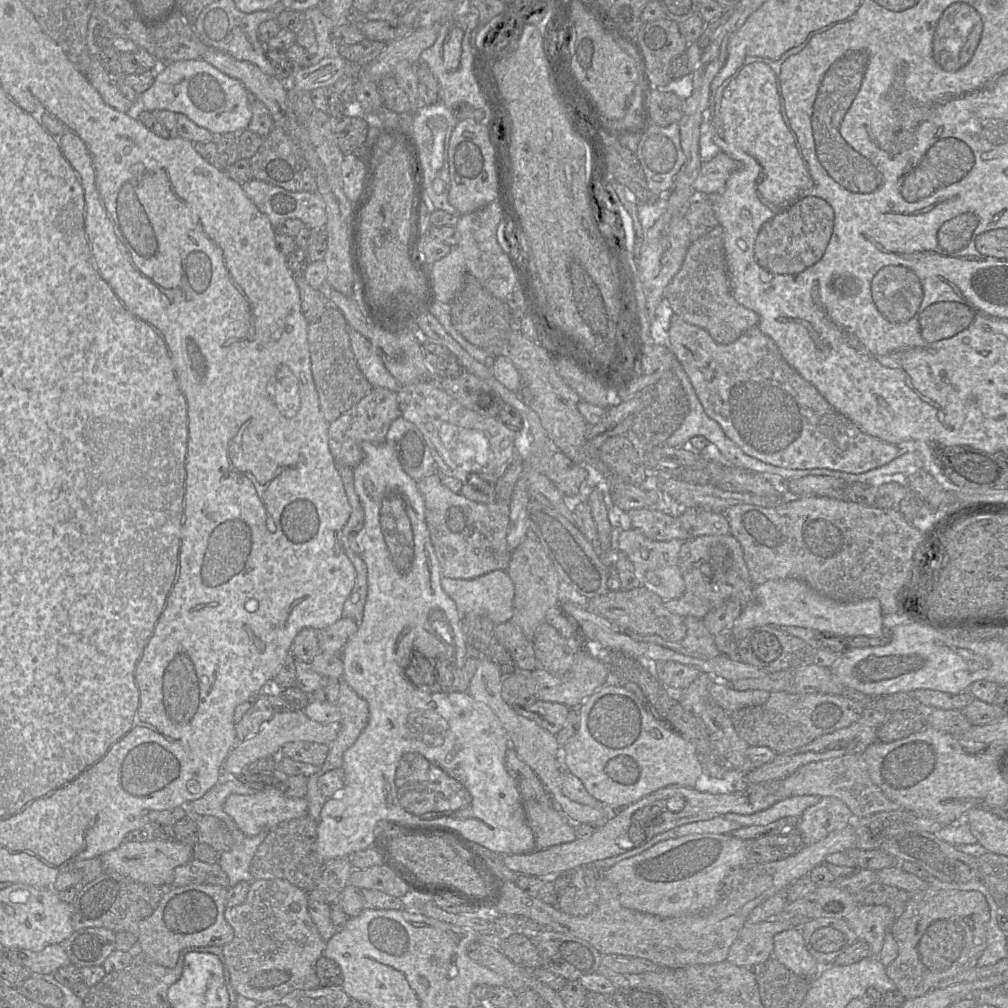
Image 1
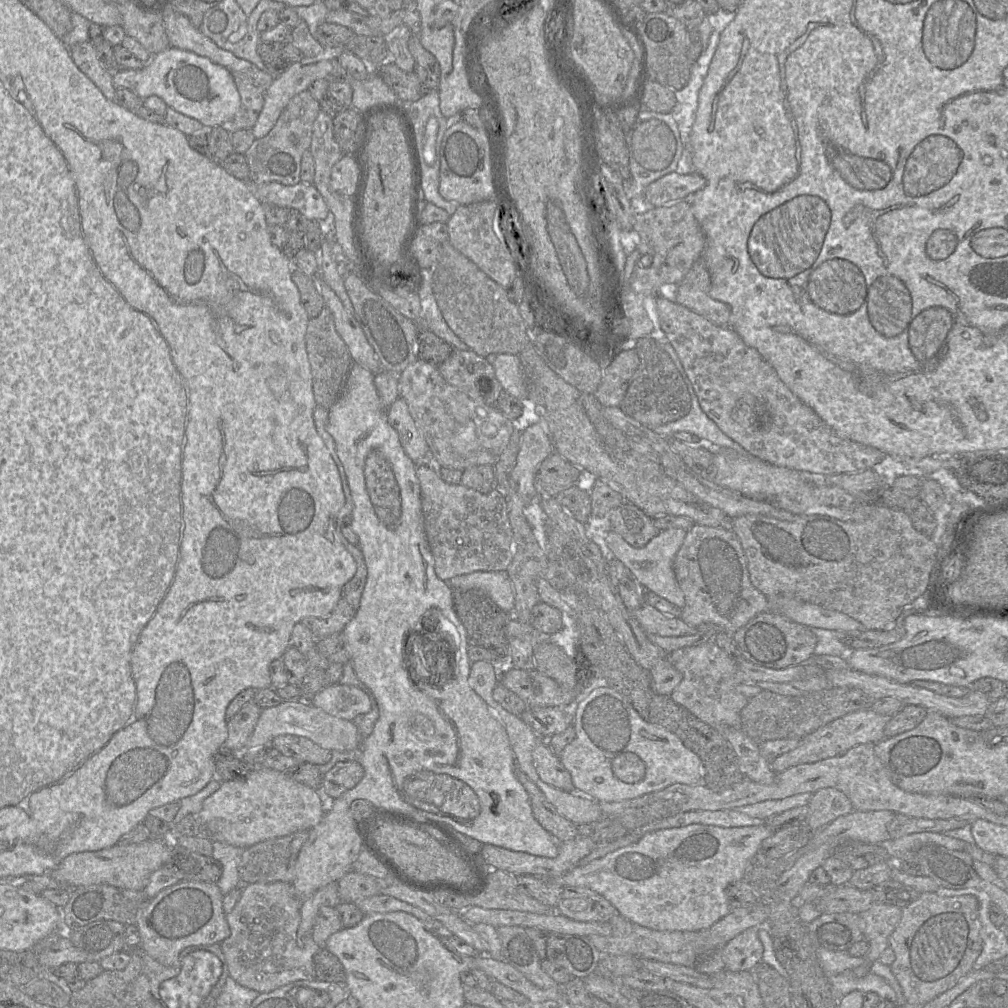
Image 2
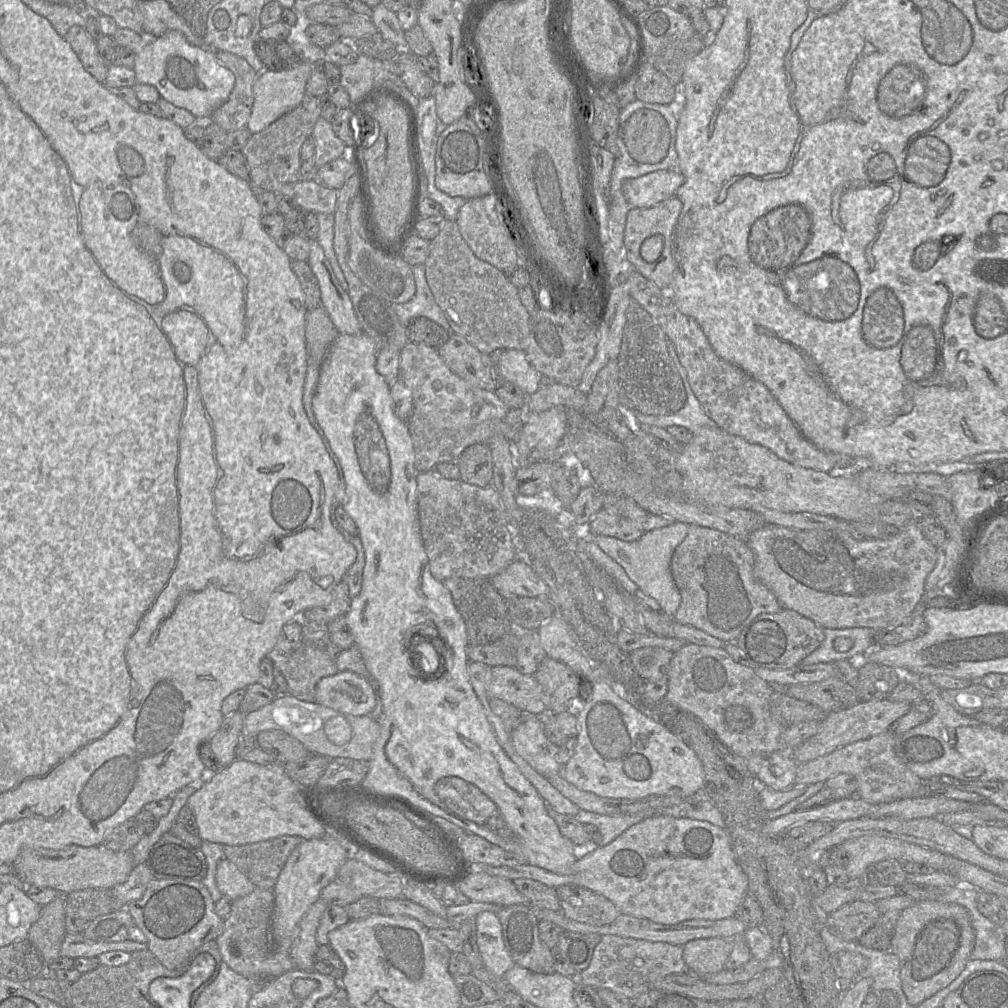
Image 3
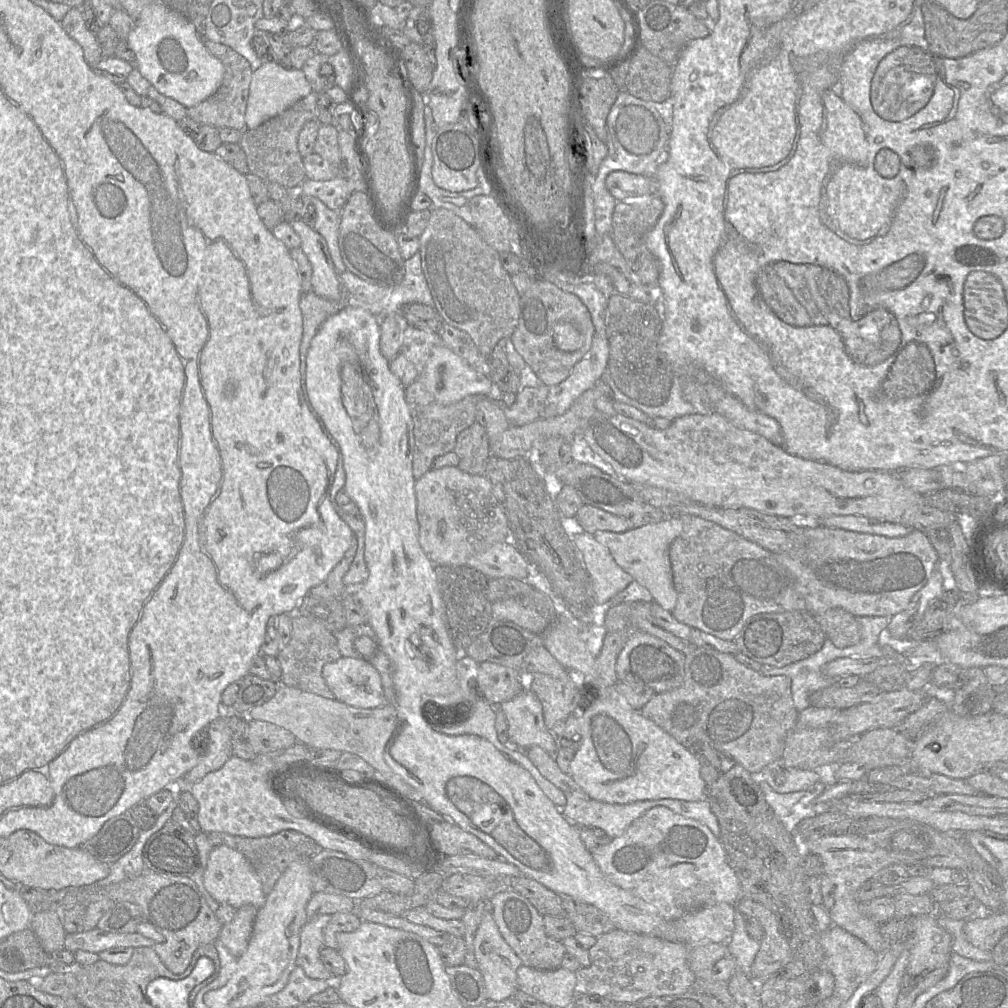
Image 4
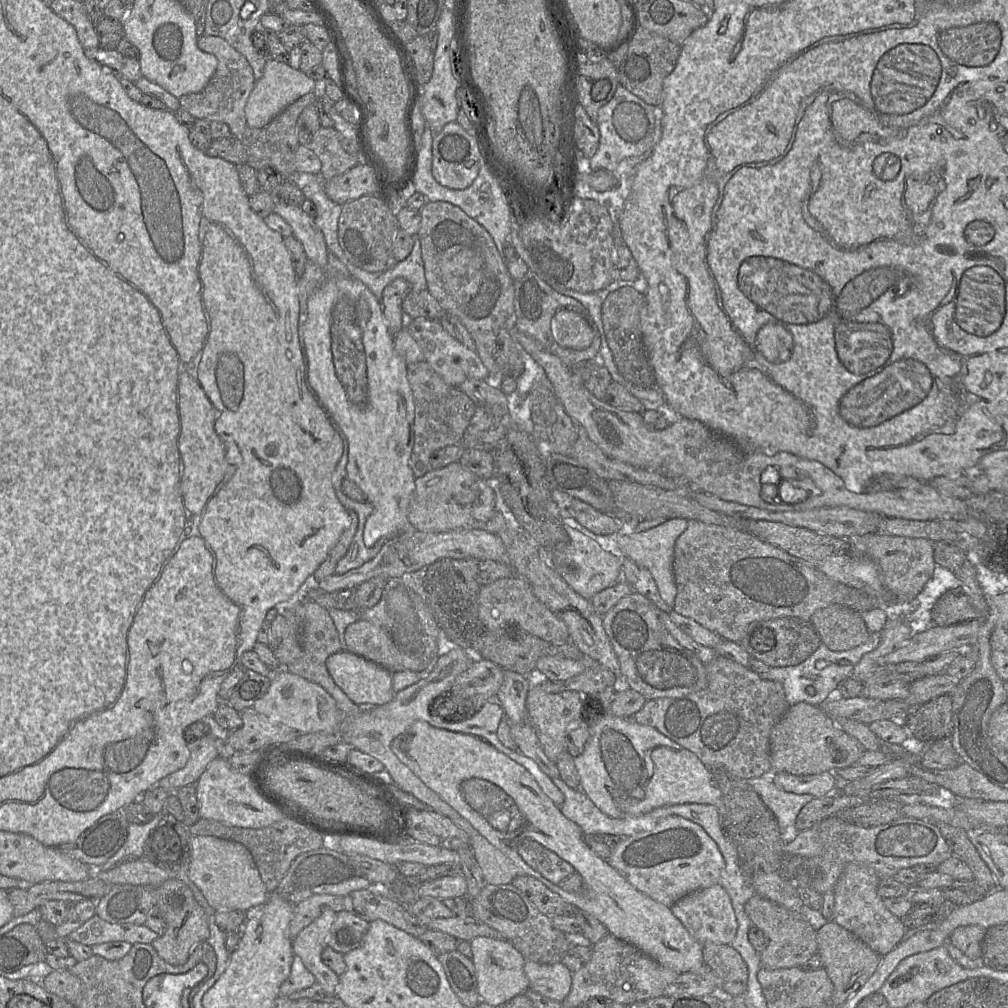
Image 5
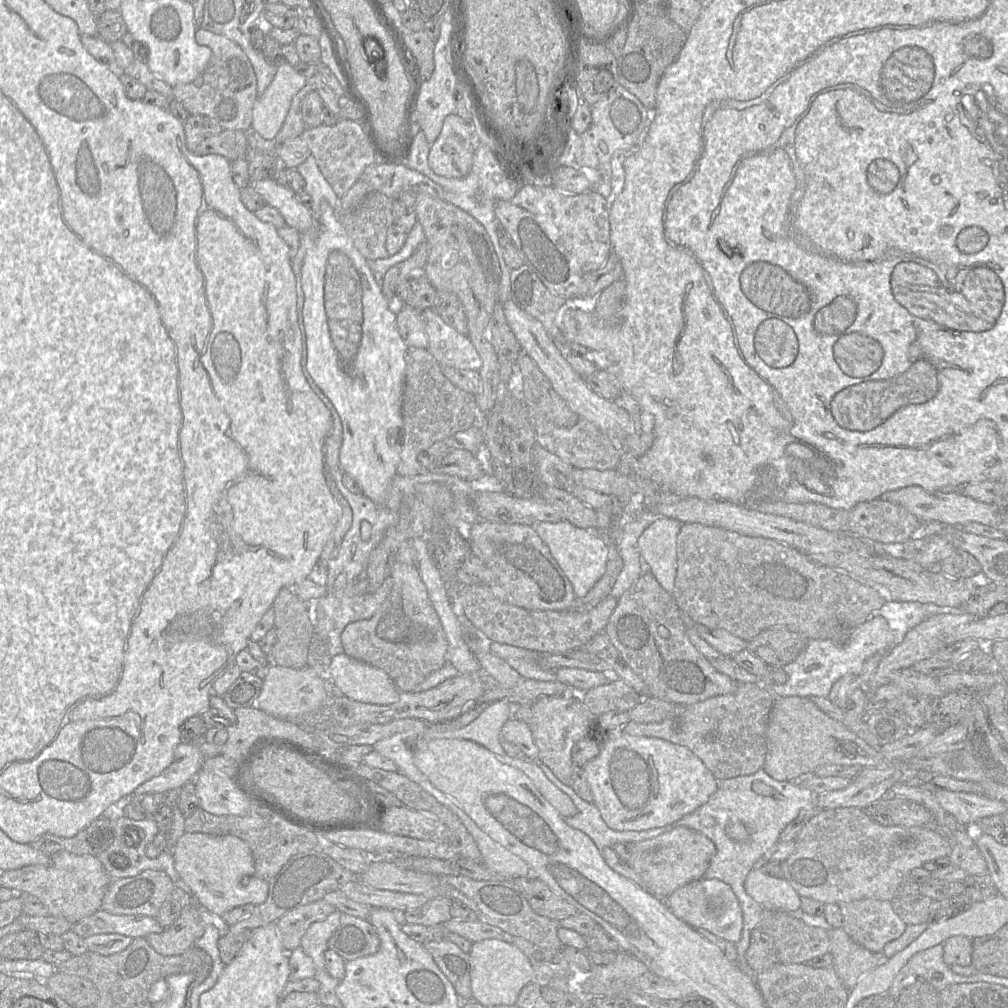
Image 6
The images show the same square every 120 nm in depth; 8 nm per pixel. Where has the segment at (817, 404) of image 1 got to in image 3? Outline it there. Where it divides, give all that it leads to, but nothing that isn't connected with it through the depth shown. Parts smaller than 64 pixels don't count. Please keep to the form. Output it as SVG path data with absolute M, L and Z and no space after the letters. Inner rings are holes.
M633 270L626 283L631 298L648 312L674 344L693 393L704 412L720 429L742 437L749 443L761 445L796 466L826 473L833 469L853 468L855 461L851 457L821 450L810 442L768 388L736 365L720 358L698 323L682 314L671 299L663 297L661 290L652 281Z

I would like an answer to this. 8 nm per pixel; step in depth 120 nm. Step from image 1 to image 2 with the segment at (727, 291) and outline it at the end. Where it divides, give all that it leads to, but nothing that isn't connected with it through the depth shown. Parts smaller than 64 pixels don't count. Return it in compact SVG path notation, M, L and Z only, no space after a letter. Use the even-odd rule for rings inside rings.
M697 260L675 287L675 301L719 327L730 324L730 307L709 295L710 274L702 260Z

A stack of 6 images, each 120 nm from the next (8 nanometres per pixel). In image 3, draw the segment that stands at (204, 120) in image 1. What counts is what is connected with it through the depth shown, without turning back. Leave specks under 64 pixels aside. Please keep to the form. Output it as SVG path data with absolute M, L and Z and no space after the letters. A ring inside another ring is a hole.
M170 30L159 37L143 37L142 48L134 53L136 83L154 86L160 97L188 110L198 120L210 119L234 88L233 73L217 61L213 51L191 44L179 31Z

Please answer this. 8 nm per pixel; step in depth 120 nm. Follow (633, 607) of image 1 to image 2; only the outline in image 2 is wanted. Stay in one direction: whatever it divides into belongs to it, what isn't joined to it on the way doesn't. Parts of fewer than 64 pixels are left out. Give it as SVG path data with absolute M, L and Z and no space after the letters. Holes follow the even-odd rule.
M647 603L631 614L648 635L678 637L693 635L697 631L697 628L688 625L680 618L668 617Z

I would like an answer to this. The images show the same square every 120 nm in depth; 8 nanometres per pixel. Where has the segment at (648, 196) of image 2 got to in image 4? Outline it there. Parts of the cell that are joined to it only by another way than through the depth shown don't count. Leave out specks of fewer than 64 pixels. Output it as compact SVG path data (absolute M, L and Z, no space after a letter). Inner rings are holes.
M624 171L610 172L606 177L605 185L617 201L622 201L625 198L657 194L654 178Z

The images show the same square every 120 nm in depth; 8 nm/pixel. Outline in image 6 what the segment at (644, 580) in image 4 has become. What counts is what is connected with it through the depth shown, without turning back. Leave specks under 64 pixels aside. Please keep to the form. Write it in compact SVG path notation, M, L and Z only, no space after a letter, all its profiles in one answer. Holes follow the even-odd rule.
M661 517L651 524L638 539L641 558L648 564L651 574L669 594L673 593L677 572L676 540L682 523Z

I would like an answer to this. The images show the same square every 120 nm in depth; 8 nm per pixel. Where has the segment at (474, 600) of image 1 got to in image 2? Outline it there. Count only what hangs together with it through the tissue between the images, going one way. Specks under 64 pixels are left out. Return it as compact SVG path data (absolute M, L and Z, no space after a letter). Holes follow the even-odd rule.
M477 571L453 577L447 583L452 589L482 589L500 609L513 616L515 592L506 572Z

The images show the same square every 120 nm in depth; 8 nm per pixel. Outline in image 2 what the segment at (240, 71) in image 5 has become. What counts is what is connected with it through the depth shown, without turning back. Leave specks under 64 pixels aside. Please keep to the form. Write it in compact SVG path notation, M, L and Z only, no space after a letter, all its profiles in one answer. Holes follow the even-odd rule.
M231 72L238 89L241 106L236 115L222 127L230 133L240 129L252 129L264 105L264 94L251 80L238 72Z

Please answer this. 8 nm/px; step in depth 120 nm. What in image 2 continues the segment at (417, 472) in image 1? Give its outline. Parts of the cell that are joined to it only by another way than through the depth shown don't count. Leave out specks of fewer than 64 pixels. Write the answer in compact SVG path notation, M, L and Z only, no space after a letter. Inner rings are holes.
M398 397L387 409L388 423L397 431L407 456L416 465L430 465L432 454L421 431L411 417L405 400Z

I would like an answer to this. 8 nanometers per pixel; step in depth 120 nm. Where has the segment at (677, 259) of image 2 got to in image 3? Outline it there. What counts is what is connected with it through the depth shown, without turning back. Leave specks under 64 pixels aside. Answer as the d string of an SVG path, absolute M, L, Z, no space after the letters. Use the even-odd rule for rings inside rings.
M675 196L648 208L631 208L626 216L623 242L627 260L634 270L652 281L659 289L673 280L675 261L672 235L682 210L682 202Z

